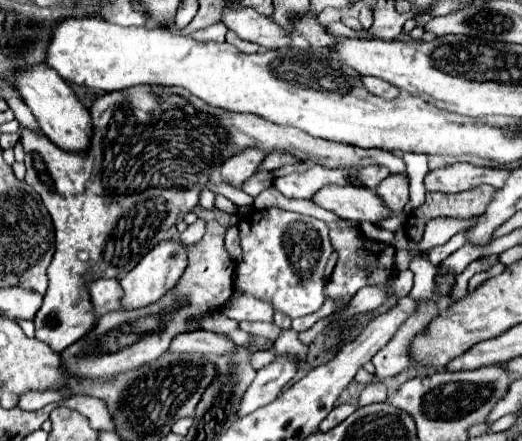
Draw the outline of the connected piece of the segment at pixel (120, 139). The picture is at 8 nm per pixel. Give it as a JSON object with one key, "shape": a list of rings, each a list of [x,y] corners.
{"shape":[[[132,87],[128,91],[112,91],[94,101],[90,115],[94,119],[94,139],[88,157],[66,155],[48,137],[32,135],[32,131],[22,131],[24,151],[40,151],[42,157],[44,153],[48,153],[52,163],[58,165],[58,169],[50,167],[46,173],[46,167],[42,171],[40,165],[26,163],[24,179],[40,195],[56,229],[56,253],[48,267],[48,291],[34,319],[36,339],[48,343],[54,351],[64,351],[68,345],[76,343],[88,331],[92,331],[96,323],[94,305],[90,301],[90,295],[86,293],[88,279],[122,277],[124,271],[130,271],[134,265],[138,265],[138,261],[148,251],[152,251],[156,243],[174,239],[178,235],[176,223],[182,221],[182,217],[198,205],[200,191],[204,189],[204,183],[208,181],[214,167],[224,163],[228,155],[236,155],[240,147],[260,147],[266,153],[272,149],[290,151],[292,155],[300,155],[300,159],[304,159],[306,163],[320,163],[324,167],[368,167],[376,163],[388,167],[392,173],[406,171],[404,161],[390,151],[360,149],[336,141],[312,139],[296,127],[276,127],[274,123],[268,123],[258,115],[232,113],[212,107],[202,99],[196,99],[182,87]]]}

